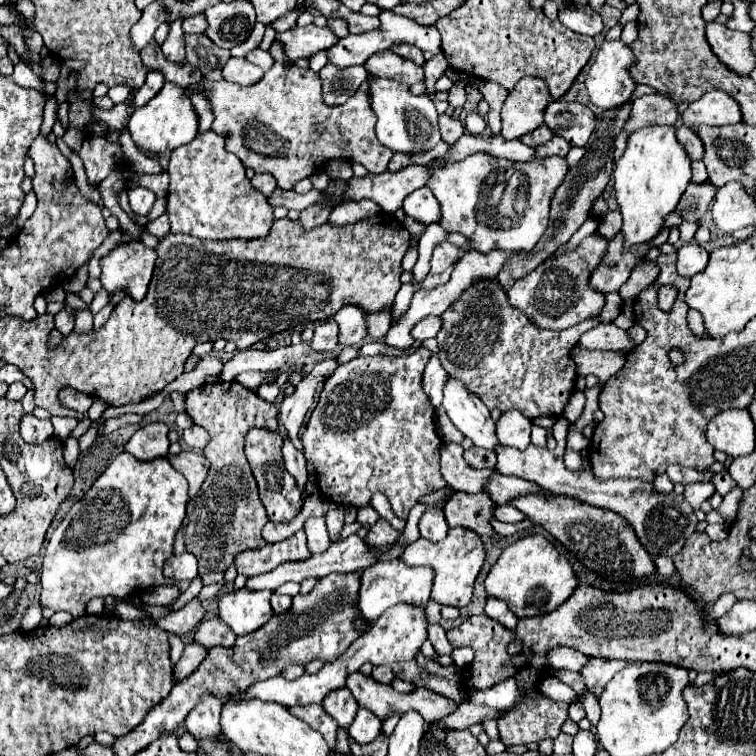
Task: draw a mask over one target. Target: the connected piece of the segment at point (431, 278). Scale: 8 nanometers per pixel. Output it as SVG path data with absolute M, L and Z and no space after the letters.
M448 268L448 270L442 272L442 274L428 274L428 276L420 282L420 286L422 286L422 288L436 288L436 286L442 286L442 284L446 284L446 282L450 280L450 274L452 274L452 268Z

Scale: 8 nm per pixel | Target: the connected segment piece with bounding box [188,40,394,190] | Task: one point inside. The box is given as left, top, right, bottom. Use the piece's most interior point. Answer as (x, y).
(280, 125)

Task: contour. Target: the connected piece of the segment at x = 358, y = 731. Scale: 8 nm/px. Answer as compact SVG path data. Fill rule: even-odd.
M358 708L358 714L352 722L352 726L348 728L350 736L358 742L358 744L366 744L372 742L382 730L382 720L378 716L372 716L372 712L368 712L368 708Z

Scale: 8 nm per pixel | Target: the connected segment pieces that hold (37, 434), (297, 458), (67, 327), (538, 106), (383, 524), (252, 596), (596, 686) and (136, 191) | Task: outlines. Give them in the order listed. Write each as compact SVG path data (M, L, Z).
M24 414L20 422L20 436L30 444L40 444L52 436L54 428L50 420L38 420L34 414Z
M284 438L284 446L282 446L282 454L284 454L284 462L286 462L286 470L296 478L298 488L304 492L304 484L308 478L308 468L306 468L306 458L302 454L302 450L298 450L290 438Z
M66 306L64 310L60 310L60 312L56 314L56 328L58 328L64 336L68 336L68 334L72 332L72 328L74 328L74 308Z
M526 76L508 94L502 106L502 136L516 140L528 132L534 132L544 124L544 108L550 102L548 86L542 78Z
M378 520L372 528L370 528L370 532L366 534L366 544L370 544L370 548L382 548L382 546L388 546L388 544L392 544L392 542L396 542L396 538L400 536L400 532L398 530L394 530L386 520Z
M248 588L224 594L220 598L220 618L232 628L236 636L250 634L274 616L270 596L270 590L250 592Z
M588 658L588 664L580 670L586 686L596 694L596 698L602 694L604 686L624 670L628 660L604 660L604 658Z
M130 188L128 190L128 196L130 196L130 208L132 212L140 214L140 216L146 216L150 212L150 208L154 206L154 200L156 200L156 194L148 188Z

